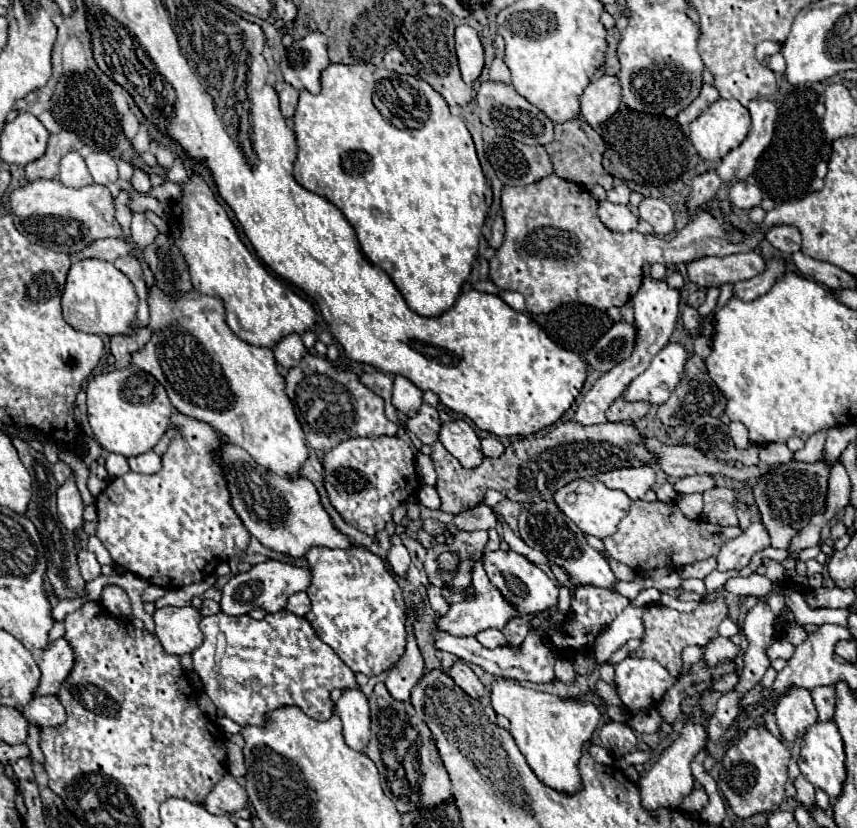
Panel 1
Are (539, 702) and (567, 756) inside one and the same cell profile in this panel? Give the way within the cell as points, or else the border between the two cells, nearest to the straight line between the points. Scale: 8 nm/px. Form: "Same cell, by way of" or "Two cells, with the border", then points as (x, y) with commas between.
Same cell, by way of (548, 742)

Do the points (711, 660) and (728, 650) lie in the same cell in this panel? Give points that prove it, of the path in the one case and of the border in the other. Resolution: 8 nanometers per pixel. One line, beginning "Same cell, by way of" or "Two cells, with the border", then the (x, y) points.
Same cell, by way of (722, 650)

